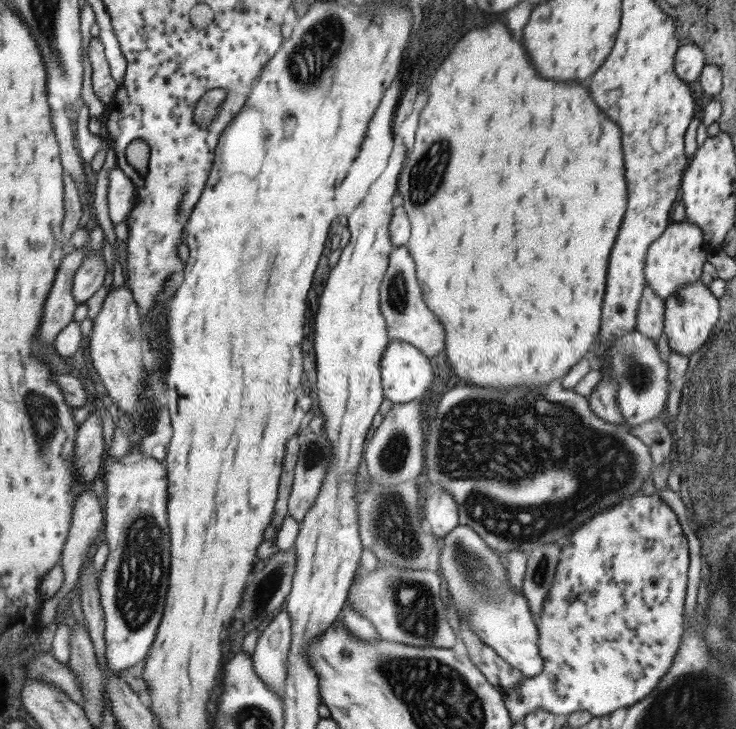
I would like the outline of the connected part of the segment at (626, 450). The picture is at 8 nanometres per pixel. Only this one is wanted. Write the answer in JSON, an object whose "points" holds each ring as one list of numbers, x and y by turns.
{"points":[[560,379,549,382,549,386,541,386,535,390,525,390,522,386,511,390,493,390,493,388,475,388,475,386,455,386,445,392,435,408,435,416,424,420,423,466,427,476,429,489,439,488,449,490,453,500,457,502,457,517,459,524,469,526,471,530,485,542,485,545,495,551,519,550,527,553,537,545,556,543,559,538,567,537,571,531,583,525,593,516,629,499,632,494,638,494,643,482,649,476,652,468,649,449,641,440,629,433,627,424,612,425,591,412,586,397,579,395,573,389,561,387]]}

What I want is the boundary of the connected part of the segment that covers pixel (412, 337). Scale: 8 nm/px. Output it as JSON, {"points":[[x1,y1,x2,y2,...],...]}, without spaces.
{"points":[[406,246,394,247,388,254,388,265,379,288,379,310,385,321,390,341,401,341,414,346,428,358,444,349,444,330,435,315,423,303,421,289,415,278,415,265]]}

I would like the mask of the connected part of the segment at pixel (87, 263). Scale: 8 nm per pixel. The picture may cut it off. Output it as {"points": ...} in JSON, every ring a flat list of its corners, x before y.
{"points":[[100,250,88,252,72,276,70,291,75,303,83,304,103,284,107,272]]}

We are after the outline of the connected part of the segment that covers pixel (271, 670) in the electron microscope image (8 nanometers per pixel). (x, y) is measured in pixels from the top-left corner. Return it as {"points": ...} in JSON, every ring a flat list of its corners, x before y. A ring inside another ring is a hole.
{"points":[[286,596,284,597,285,605,279,611,275,612,270,623,260,632,255,644,253,653,250,655,253,670,258,675,258,679,274,694,281,696,284,693,285,677,287,676,288,652,290,642,290,618,286,611]]}

